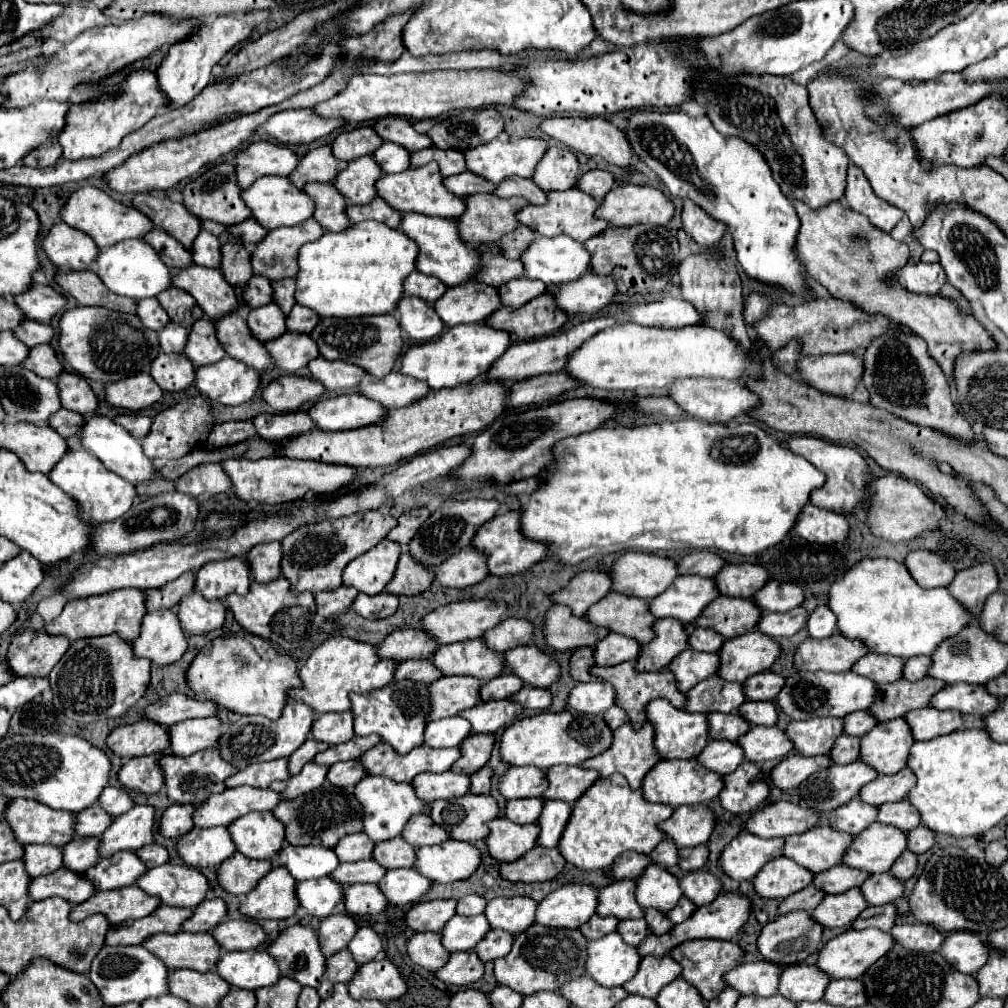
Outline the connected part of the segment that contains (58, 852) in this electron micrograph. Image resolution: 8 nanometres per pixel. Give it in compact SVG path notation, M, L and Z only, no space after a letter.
M25 845L23 861L31 877L49 875L63 869L63 849L55 845Z

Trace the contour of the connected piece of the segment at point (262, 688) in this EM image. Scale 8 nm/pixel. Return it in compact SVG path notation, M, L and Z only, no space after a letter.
M247 631L229 637L217 637L207 643L193 659L187 671L189 687L195 695L203 693L207 699L241 715L263 715L279 719L289 689L301 687L299 667L291 655L277 653L271 643Z

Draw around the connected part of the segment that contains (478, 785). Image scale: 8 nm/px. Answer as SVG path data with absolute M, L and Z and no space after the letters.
M487 765L481 771L477 771L475 775L471 775L471 793L487 795L491 791L491 777L493 777L493 771Z

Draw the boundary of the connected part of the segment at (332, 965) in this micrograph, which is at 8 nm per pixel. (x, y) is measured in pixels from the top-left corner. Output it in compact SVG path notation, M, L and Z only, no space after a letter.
M343 949L337 955L327 959L327 971L323 975L323 983L319 985L317 993L327 999L333 995L333 985L335 983L349 983L355 975L355 971L359 969L359 965L355 963L355 959L351 959L351 951Z

